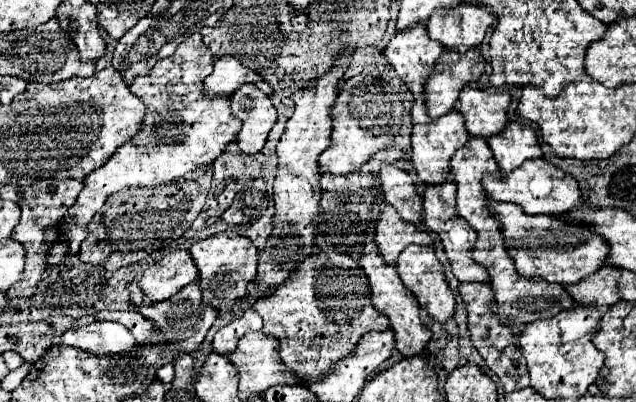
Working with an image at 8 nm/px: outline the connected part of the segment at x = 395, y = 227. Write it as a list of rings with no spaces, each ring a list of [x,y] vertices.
[[[381,203],[381,213],[377,219],[377,227],[375,227],[375,243],[381,251],[381,255],[385,257],[385,261],[395,263],[399,253],[411,245],[431,245],[431,233],[427,231],[419,231],[413,225],[405,225],[405,221],[401,221],[401,217],[397,215],[397,211],[393,207],[389,207],[387,203]]]

